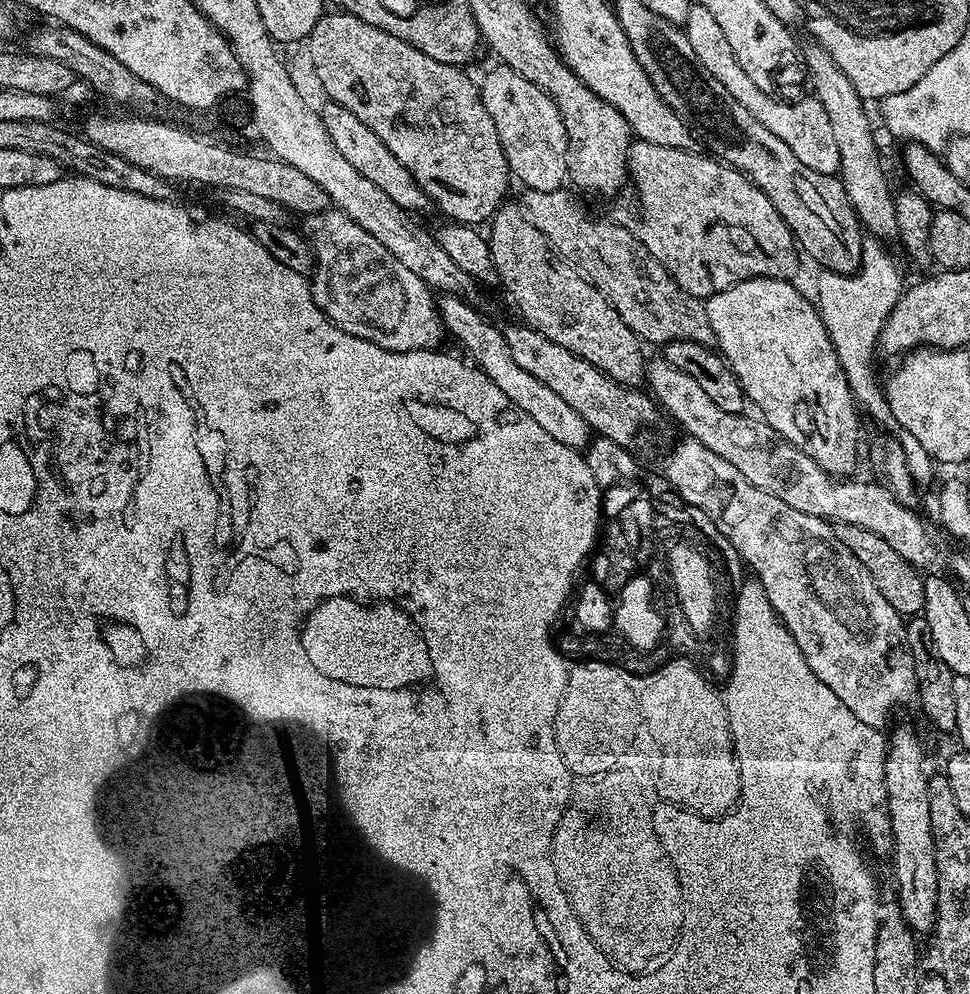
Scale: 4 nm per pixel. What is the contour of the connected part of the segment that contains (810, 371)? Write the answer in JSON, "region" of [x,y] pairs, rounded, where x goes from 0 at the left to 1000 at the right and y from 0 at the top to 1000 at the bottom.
{"region":[[[795,278],[766,282],[729,299],[726,311],[738,337],[737,349],[757,372],[774,409],[776,406],[784,410],[786,422],[803,439],[839,461],[847,473],[870,481],[881,476],[878,474],[882,471],[882,450],[887,447],[885,409],[866,370],[856,336],[842,314],[842,307],[812,284]]]}

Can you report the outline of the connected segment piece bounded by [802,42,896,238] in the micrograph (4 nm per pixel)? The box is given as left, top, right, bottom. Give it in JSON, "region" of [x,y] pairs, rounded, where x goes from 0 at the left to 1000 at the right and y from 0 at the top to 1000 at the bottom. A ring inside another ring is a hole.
{"region":[[[840,42],[830,43],[827,48],[829,65],[833,67],[833,79],[839,100],[847,103],[847,111],[852,111],[852,119],[856,119],[856,132],[860,134],[860,143],[864,143],[864,159],[866,160],[865,178],[870,185],[872,195],[882,212],[888,226],[900,238],[916,239],[924,236],[924,220],[921,194],[915,194],[915,177],[911,174],[911,165],[907,162],[907,153],[903,150],[903,141],[899,138],[899,125],[895,122],[892,102],[876,87],[876,78],[864,70],[864,66],[854,53]]]}

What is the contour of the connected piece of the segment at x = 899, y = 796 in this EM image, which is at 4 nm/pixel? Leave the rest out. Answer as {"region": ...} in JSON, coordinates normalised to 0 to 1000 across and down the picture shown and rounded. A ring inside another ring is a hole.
{"region":[[[936,732],[919,733],[914,741],[915,758],[911,764],[911,790],[915,804],[916,831],[920,838],[918,867],[924,880],[923,904],[928,910],[930,924],[941,939],[960,939],[965,932],[965,907],[967,887],[965,883],[965,864],[963,863],[963,839],[959,835],[959,799],[957,798],[958,778],[953,778],[953,757],[948,744]]]}

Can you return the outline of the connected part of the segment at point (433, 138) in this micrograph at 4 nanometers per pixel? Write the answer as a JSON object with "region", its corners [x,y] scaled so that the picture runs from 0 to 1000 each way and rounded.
{"region":[[[346,10],[341,14],[331,16],[315,44],[337,100],[361,111],[369,123],[377,123],[463,222],[495,227],[500,220],[500,224],[521,202],[526,174],[513,131],[509,131],[509,122],[501,115],[492,81],[487,81],[477,67],[452,62],[443,54],[427,50],[414,38],[406,38],[406,34],[398,34],[398,30],[390,30],[390,26],[381,26],[360,12]]]}

